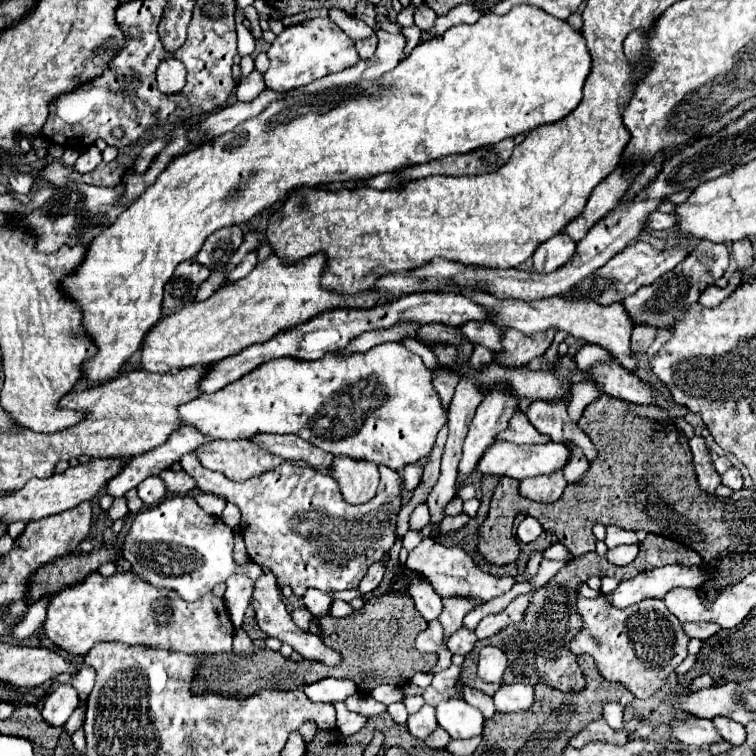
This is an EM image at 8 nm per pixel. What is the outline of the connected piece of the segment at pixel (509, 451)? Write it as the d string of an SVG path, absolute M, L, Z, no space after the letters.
M550 440L548 444L540 444L540 446L516 446L510 442L496 442L486 450L486 454L482 456L476 470L482 474L496 474L496 476L510 476L514 480L524 480L530 476L552 474L552 472L564 470L564 466L570 462L570 458L572 458L572 452L562 442Z

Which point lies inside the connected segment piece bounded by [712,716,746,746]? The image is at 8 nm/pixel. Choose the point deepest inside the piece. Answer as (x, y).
(731, 731)

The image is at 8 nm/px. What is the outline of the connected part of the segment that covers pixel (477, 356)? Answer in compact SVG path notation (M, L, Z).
M476 346L474 352L472 352L472 358L470 358L470 364L472 364L474 368L478 368L480 364L488 364L488 362L492 360L492 356L494 356L494 352L492 352L490 348Z

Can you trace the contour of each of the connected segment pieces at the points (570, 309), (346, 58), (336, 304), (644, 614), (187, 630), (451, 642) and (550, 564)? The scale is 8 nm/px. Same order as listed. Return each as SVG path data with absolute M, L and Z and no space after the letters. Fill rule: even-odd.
M470 290L470 292L458 292L464 294L472 300L476 300L478 304L482 304L484 308L496 312L496 320L494 324L504 332L506 328L516 328L524 334L536 334L536 332L544 332L548 328L556 328L556 330L564 330L574 338L582 338L588 344L596 344L604 350L608 350L616 362L628 370L630 374L636 374L638 370L638 358L630 348L630 334L632 334L632 318L628 316L628 312L624 312L622 304L610 304L610 306L600 306L590 298L576 298L576 300L564 300L562 296L552 296L552 298L544 298L544 300L532 300L532 302L524 302L524 300L498 300L488 292L480 292L480 290Z
M312 18L302 24L288 26L280 36L276 36L266 54L270 58L270 68L264 72L264 82L266 88L274 92L290 92L318 78L350 68L360 60L354 42L330 18Z
M274 254L242 280L220 288L204 302L192 302L172 316L162 318L148 334L142 348L142 368L148 372L170 372L196 364L220 362L252 344L266 342L278 332L298 326L312 316L332 308L372 308L382 298L376 292L340 296L320 288L320 272L326 266L322 254L308 256L292 266L282 264Z
M578 596L578 612L584 620L584 628L571 640L570 650L576 656L590 654L604 680L620 682L636 698L650 698L686 658L690 638L682 632L680 620L668 612L662 600L652 598L632 604L630 608L610 608L604 596L594 600Z
M92 572L82 584L62 590L52 598L44 622L44 634L76 656L84 656L98 642L142 644L184 654L230 652L232 632L224 598L208 594L196 602L184 602L176 592L154 588L126 572L108 578Z
M462 626L460 632L454 632L454 634L448 638L448 648L450 648L452 654L462 654L462 656L466 656L468 652L472 652L476 640L478 640L476 634Z
M542 560L538 574L532 578L534 590L540 588L540 586L544 586L544 584L546 584L546 582L548 582L564 564L566 564L566 560L558 560L558 562L554 562L554 560Z

